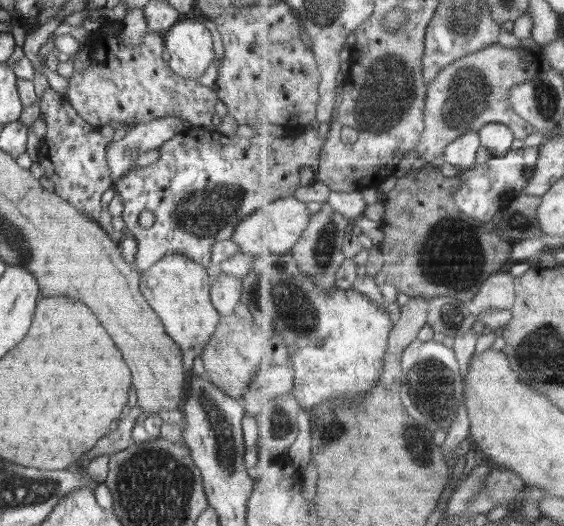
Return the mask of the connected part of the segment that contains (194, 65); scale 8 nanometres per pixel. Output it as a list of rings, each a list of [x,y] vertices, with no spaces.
[[[183,16],[174,26],[164,34],[165,49],[170,54],[168,65],[178,76],[190,79],[199,79],[208,69],[215,58],[212,34],[208,27],[193,17]]]

